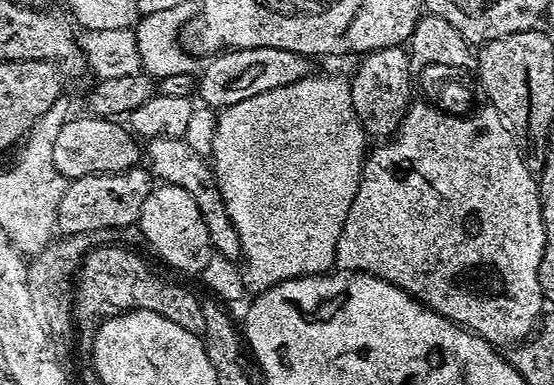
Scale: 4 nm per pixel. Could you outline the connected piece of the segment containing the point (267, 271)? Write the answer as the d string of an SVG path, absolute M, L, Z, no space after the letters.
M311 76L296 84L288 84L284 88L272 88L272 92L264 92L260 96L252 96L252 100L240 100L240 104L232 104L232 108L218 114L216 124L216 140L212 144L212 165L214 176L222 193L224 204L228 208L228 216L240 236L242 245L241 261L246 262L241 271L243 284L251 295L293 278L303 278L309 274L325 274L335 265L336 244L340 240L340 232L344 228L344 220L348 216L348 208L352 208L352 200L358 191L358 182L362 178L362 164L368 153L368 135L363 130L356 112L352 108L349 81L342 78L317 78Z

